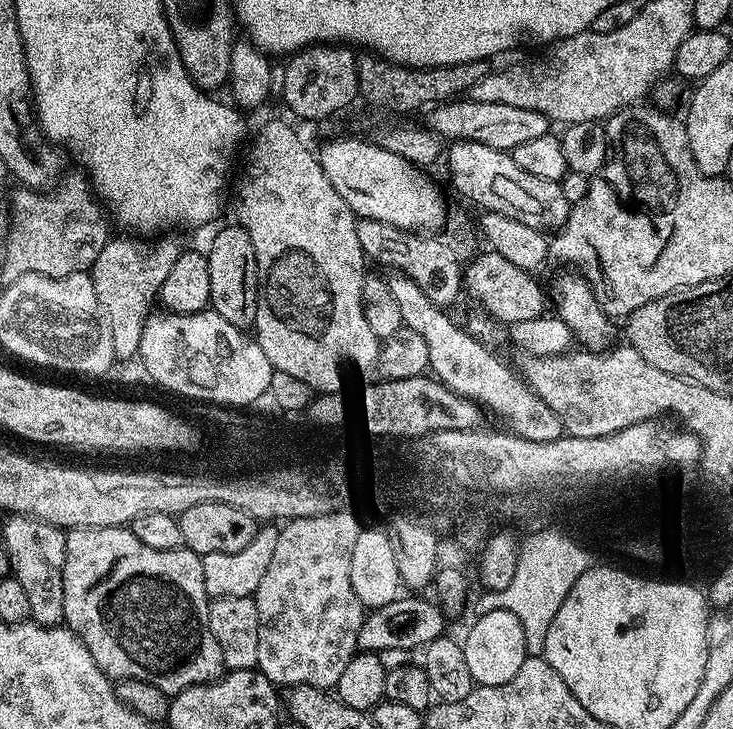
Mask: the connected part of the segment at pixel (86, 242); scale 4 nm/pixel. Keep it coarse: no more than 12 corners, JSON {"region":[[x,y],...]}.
{"region":[[87,175],[15,189],[2,265],[88,272],[110,220]]}

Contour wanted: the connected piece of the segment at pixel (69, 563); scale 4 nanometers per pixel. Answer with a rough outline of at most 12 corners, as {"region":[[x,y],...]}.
{"region":[[73,528],[63,623],[113,682],[226,669],[197,552]]}

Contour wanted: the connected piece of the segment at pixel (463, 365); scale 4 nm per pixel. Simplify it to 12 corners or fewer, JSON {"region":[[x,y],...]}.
{"region":[[387,277],[430,372],[527,440],[564,425],[523,377],[422,286]]}

